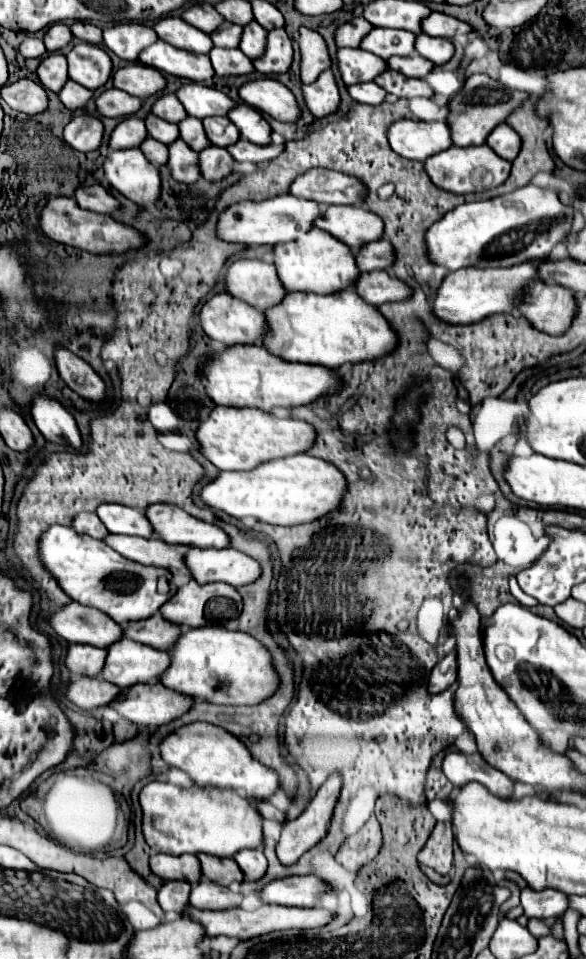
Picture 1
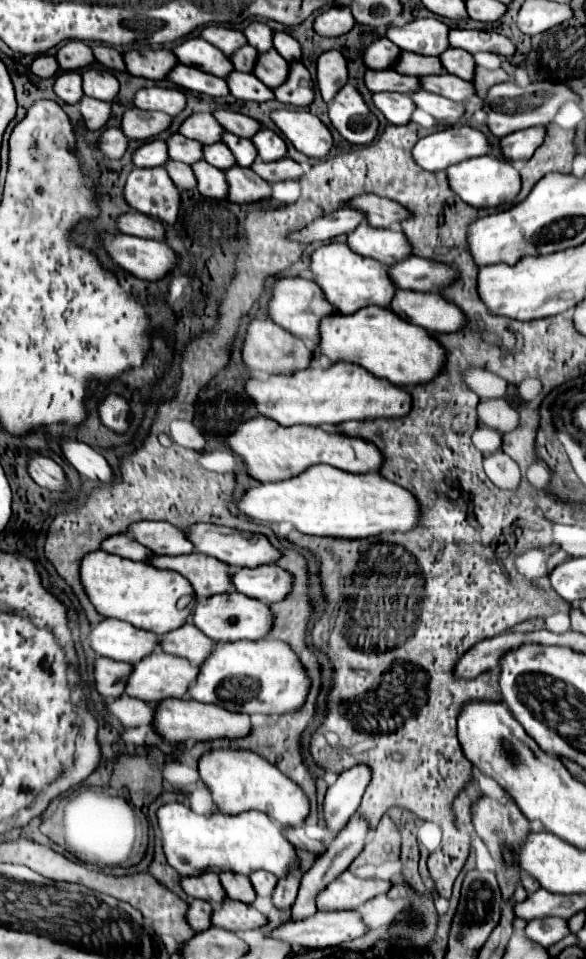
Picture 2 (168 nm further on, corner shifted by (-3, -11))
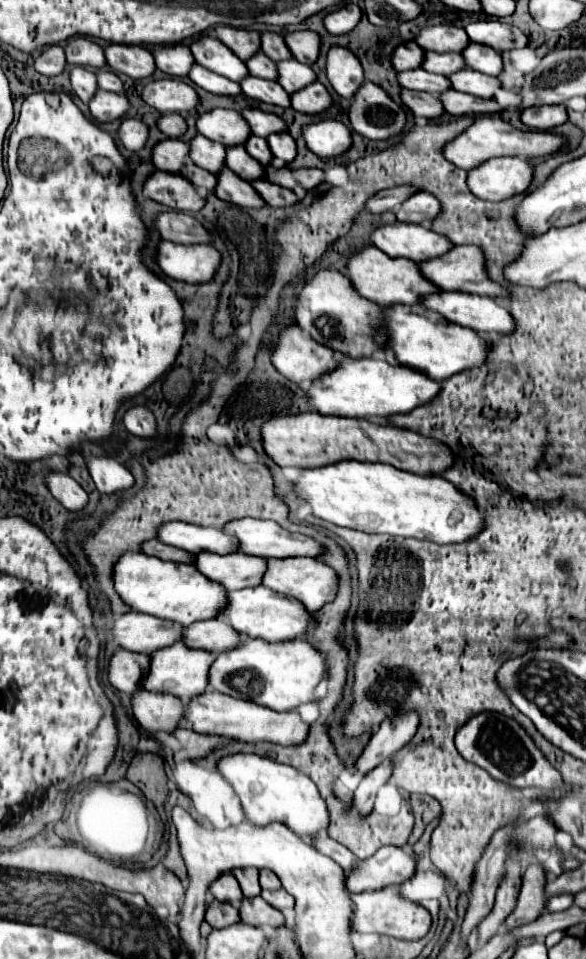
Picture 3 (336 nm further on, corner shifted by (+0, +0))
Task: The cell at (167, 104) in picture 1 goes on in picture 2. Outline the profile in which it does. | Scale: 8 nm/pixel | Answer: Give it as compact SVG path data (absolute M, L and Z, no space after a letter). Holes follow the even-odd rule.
M200 113L200 115L188 117L182 123L180 133L186 135L188 139L202 141L204 145L214 145L222 141L222 135L226 133L226 129L218 123L218 119L212 113Z

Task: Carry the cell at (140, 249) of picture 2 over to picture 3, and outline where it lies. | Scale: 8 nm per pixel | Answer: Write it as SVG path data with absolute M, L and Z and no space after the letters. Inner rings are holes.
M169 240L157 242L155 262L161 272L173 280L205 282L215 274L221 254L209 244L177 244Z

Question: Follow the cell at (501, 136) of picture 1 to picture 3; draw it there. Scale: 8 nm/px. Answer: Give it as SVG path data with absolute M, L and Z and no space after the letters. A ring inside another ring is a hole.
M563 104L559 106L531 106L525 108L521 114L521 122L531 130L551 130L567 122L567 110Z

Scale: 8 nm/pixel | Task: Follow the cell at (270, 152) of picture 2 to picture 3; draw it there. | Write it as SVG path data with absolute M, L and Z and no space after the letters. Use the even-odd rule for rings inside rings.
M275 132L267 138L267 144L275 158L283 162L291 162L295 158L295 140L289 136L289 132Z

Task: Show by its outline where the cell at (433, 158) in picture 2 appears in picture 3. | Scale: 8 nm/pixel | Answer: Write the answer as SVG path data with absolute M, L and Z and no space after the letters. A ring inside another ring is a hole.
M479 116L475 118L475 122L461 132L457 138L453 138L451 142L445 142L441 148L443 158L447 158L449 162L453 162L455 166L469 170L473 166L477 166L479 162L485 162L489 158L497 158L497 156L519 156L519 158L543 158L549 156L553 152L557 152L563 146L563 138L551 132L523 132L513 128L511 124L503 122L497 116Z

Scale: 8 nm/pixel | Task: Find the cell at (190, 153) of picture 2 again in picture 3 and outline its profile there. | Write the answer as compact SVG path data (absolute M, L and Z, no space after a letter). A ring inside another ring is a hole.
M195 134L189 142L189 158L197 166L215 174L221 166L225 166L225 146L219 142L211 142L201 134Z

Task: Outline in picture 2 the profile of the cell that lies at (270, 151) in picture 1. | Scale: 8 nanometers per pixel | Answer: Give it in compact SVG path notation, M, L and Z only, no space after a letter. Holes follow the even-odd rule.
M284 157L282 161L276 163L264 163L264 161L254 161L252 171L262 177L268 183L276 183L276 181L286 181L286 179L300 179L304 175L304 169L292 161L290 157Z

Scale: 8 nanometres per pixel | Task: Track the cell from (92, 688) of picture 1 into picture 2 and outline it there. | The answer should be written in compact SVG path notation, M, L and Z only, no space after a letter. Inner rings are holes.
M122 695L112 703L108 703L108 711L114 717L118 717L124 727L140 727L140 725L150 727L154 721L154 705L138 701L128 695Z

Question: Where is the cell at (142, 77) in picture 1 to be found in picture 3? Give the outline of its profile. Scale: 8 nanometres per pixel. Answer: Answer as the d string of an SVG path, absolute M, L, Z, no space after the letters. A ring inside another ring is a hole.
M165 78L165 80L147 82L141 92L141 98L149 106L153 106L155 110L159 110L163 114L191 110L199 102L193 86L189 86L187 82L183 82L179 78Z

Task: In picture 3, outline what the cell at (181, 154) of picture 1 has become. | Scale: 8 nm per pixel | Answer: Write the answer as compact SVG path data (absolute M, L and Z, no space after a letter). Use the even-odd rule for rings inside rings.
M229 168L219 170L217 186L213 188L213 194L217 198L231 202L235 206L241 206L241 208L261 208L261 206L265 206L265 202L255 192L255 188L247 180L239 178L235 172L231 172Z

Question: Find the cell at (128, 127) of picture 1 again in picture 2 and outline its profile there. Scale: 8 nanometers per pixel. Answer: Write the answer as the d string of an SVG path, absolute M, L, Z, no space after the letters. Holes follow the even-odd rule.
M154 139L154 141L148 141L144 143L132 157L134 165L136 167L164 167L168 163L168 145L164 139Z

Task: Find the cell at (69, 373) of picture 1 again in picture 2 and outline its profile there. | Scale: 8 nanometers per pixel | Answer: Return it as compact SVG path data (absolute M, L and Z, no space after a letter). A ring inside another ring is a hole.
M108 395L106 399L102 399L98 411L100 411L102 423L108 429L112 429L116 433L126 433L128 413L130 413L130 405L126 403L126 399L122 399L120 395Z

